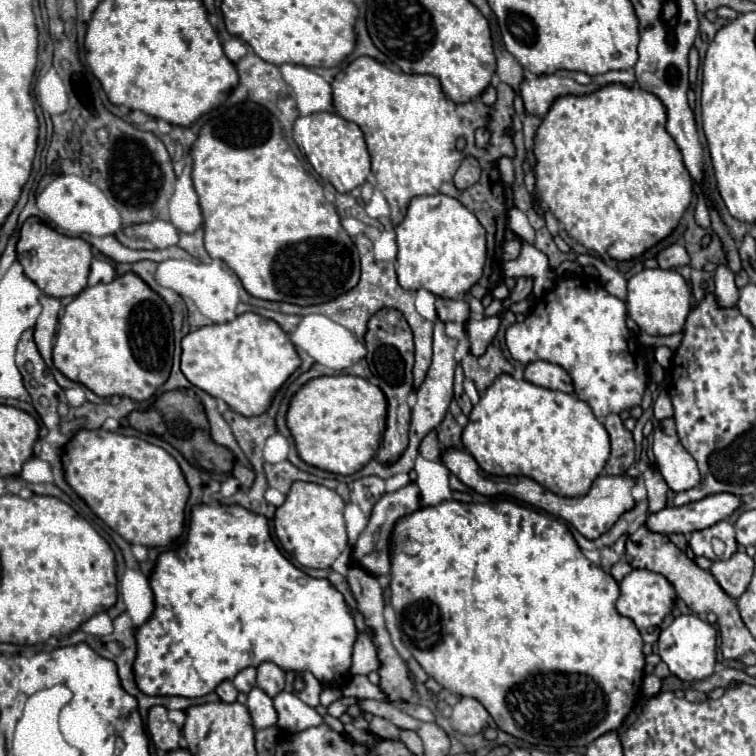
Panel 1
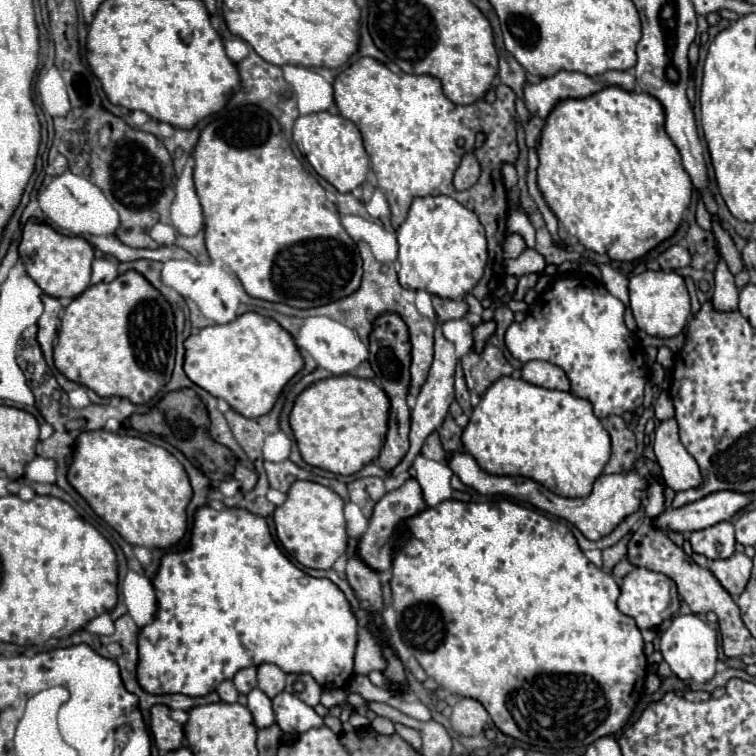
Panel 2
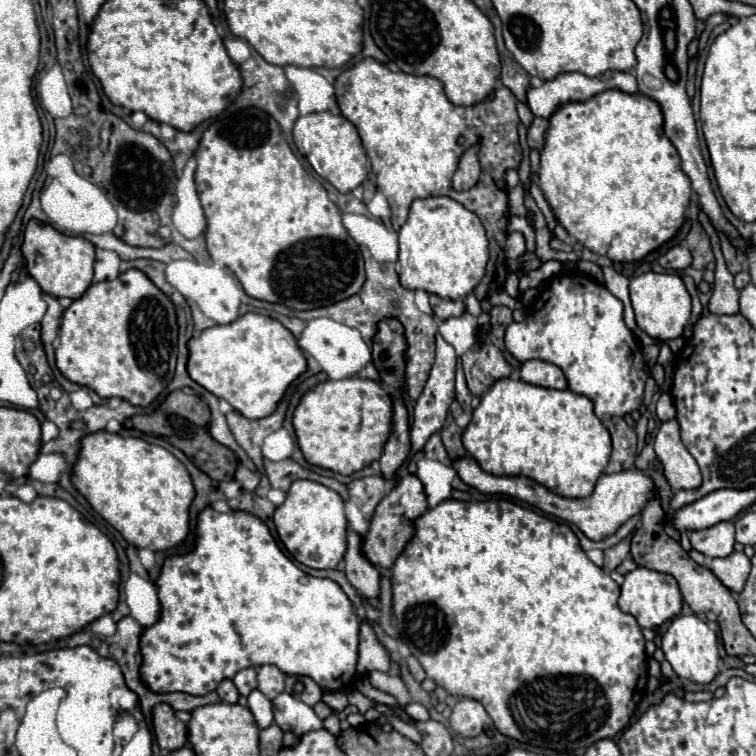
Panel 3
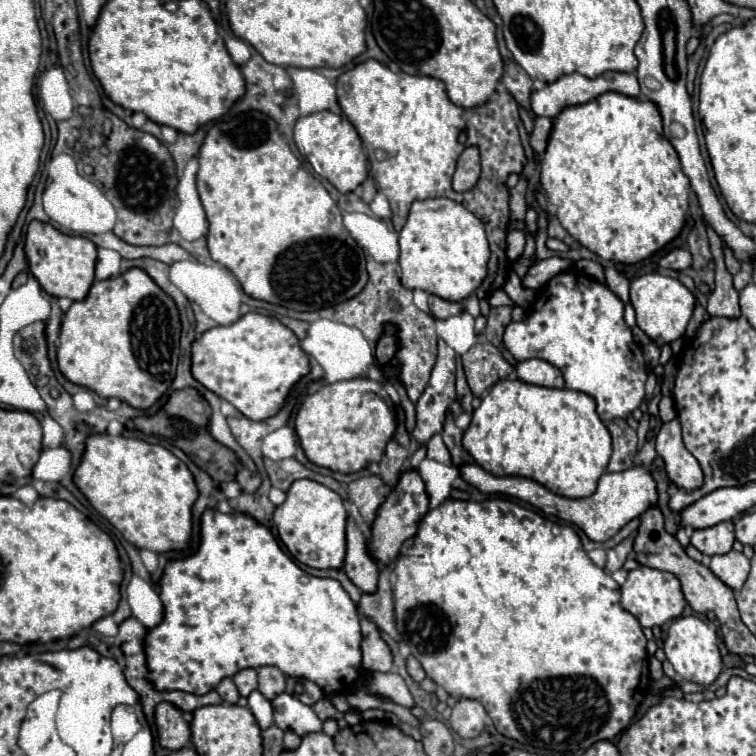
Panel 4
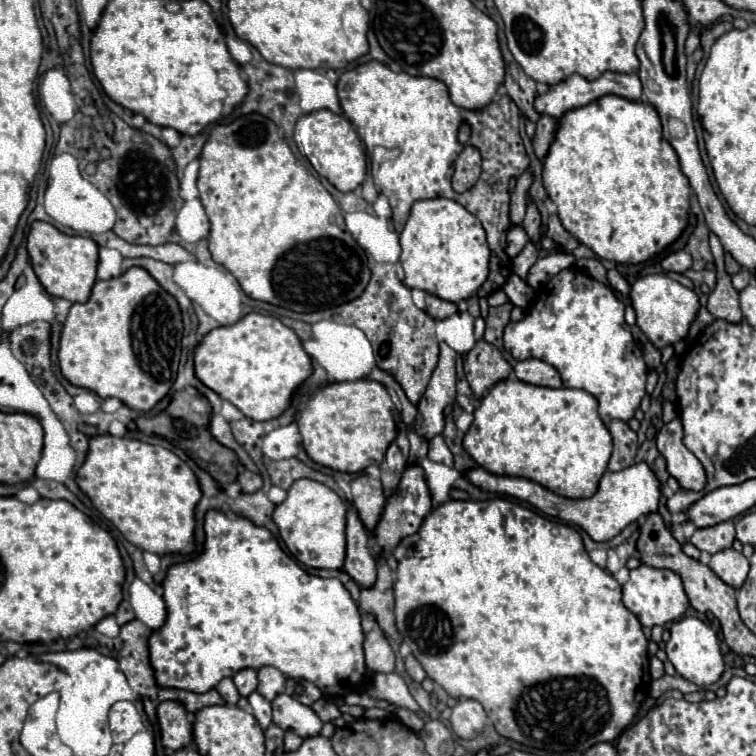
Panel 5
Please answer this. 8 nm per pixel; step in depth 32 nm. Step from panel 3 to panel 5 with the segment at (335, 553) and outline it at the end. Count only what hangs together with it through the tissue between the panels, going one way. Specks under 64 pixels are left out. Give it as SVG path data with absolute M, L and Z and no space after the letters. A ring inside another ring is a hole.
M300 478L288 490L288 498L276 506L272 514L282 540L286 542L290 554L306 564L308 568L328 568L340 570L346 556L346 506L336 492L328 486Z

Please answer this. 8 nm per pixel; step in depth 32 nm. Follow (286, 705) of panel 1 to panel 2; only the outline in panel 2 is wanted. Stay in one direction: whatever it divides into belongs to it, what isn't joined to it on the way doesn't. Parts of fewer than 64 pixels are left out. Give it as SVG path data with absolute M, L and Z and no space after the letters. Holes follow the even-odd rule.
M288 692L278 694L272 700L272 704L274 704L276 724L286 734L302 734L310 728L320 728L324 724L324 720L314 712L314 708L310 708L308 704L304 704L302 700L298 700Z

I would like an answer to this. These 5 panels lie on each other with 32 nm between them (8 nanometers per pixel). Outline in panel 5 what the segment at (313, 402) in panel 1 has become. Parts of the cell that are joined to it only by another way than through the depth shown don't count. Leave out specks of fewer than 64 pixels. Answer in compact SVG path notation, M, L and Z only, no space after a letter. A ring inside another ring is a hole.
M368 378L324 386L308 400L306 410L298 418L302 444L308 456L322 466L348 474L362 472L372 464L380 466L400 426L402 418L388 390L380 382Z

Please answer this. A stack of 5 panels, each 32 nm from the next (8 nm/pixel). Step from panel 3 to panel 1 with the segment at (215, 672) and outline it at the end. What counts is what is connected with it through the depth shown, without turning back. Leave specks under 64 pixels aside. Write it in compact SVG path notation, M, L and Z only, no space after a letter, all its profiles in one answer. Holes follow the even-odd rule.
M208 504L194 506L186 542L180 548L162 552L158 556L156 568L154 568L154 572L150 576L150 586L154 590L156 610L154 610L152 618L136 630L138 654L136 654L136 664L134 664L136 684L144 694L150 694L150 696L186 696L186 698L206 696L222 680L232 680L236 676L236 672L240 672L242 668L260 666L262 662L274 662L284 672L288 672L288 670L312 672L314 678L324 686L330 686L330 684L332 686L342 686L346 682L348 674L350 674L352 648L354 648L354 642L356 642L356 624L354 624L354 618L352 618L352 614L348 610L348 604L346 604L344 596L328 580L312 578L312 576L304 574L302 570L298 570L292 562L288 562L288 558L274 544L274 540L270 536L270 530L268 530L266 518L246 510L242 506L236 506L236 504L234 506L218 506L218 508L208 506Z

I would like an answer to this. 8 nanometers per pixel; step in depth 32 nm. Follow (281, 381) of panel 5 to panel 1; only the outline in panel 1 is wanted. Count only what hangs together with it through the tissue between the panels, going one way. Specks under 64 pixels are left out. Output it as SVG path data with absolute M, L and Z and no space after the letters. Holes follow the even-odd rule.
M246 312L226 324L210 324L182 340L184 376L214 398L222 398L242 416L264 414L280 386L300 368L300 356L288 334L260 314Z

